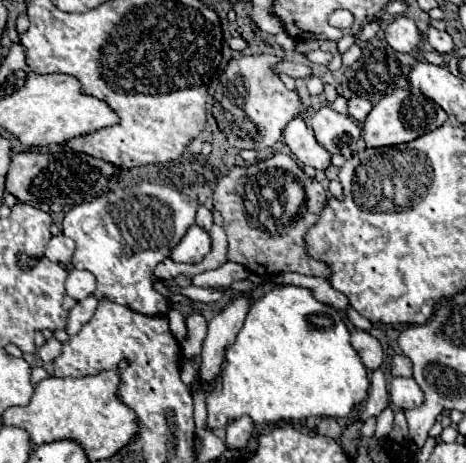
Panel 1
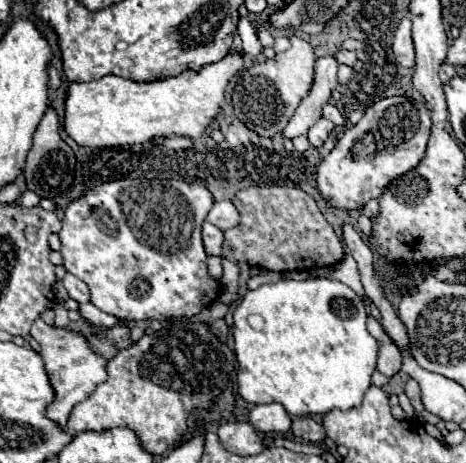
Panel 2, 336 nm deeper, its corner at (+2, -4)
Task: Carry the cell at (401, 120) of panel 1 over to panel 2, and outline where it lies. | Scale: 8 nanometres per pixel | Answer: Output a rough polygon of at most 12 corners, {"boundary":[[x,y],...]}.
{"boundary":[[386,97],[318,167],[336,211],[360,211],[416,169],[424,101]]}

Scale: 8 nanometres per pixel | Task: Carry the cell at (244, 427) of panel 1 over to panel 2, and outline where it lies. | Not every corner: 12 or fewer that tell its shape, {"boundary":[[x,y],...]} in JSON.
{"boundary":[[280,403],[256,405],[250,423],[262,433],[286,433],[292,419]]}

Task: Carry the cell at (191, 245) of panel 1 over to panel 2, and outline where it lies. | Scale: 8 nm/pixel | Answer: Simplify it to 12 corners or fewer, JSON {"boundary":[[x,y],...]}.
{"boundary":[[202,225],[208,255],[220,255],[224,235],[216,225]]}

